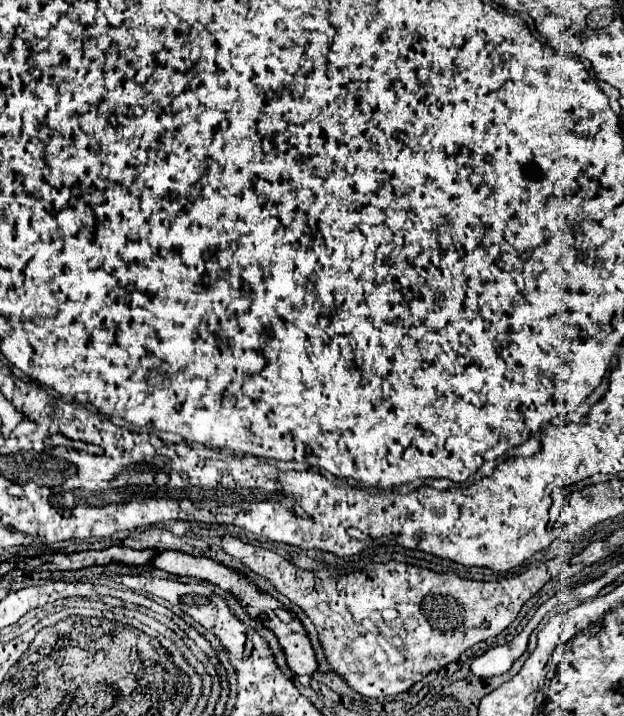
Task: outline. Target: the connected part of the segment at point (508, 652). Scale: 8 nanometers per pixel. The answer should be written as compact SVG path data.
M560 593L560 595L554 595L552 601L546 601L546 603L544 603L546 607L540 607L540 609L536 611L536 615L528 621L528 625L522 629L522 633L516 635L510 643L492 647L492 649L488 649L484 655L476 657L476 659L472 661L472 665L470 665L470 673L474 673L476 677L484 677L484 679L486 679L486 677L496 677L496 675L506 673L506 671L512 667L512 663L526 651L528 637L530 637L530 633L534 631L534 627L540 623L540 613L548 613L556 603L560 603L558 597L562 597L562 593Z

